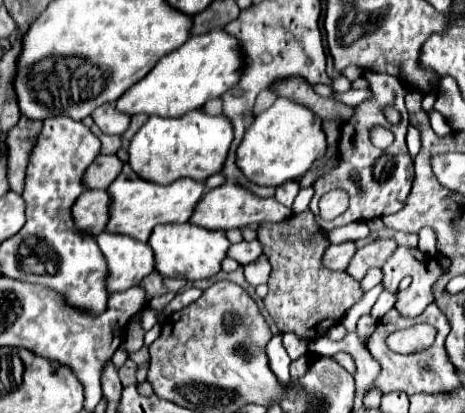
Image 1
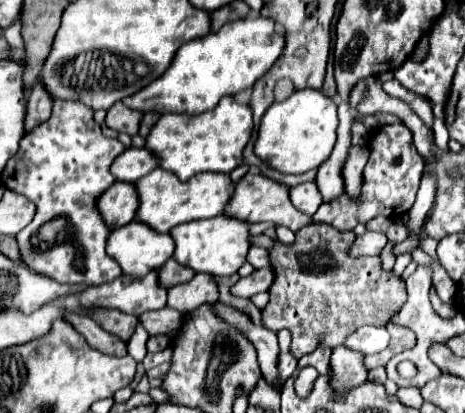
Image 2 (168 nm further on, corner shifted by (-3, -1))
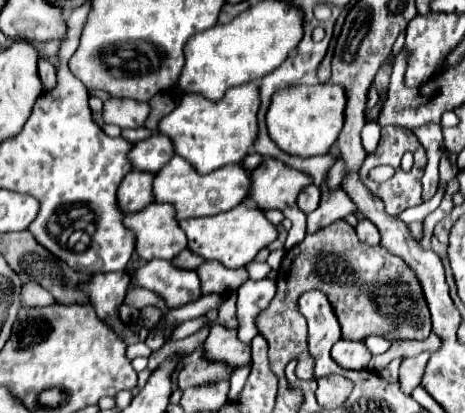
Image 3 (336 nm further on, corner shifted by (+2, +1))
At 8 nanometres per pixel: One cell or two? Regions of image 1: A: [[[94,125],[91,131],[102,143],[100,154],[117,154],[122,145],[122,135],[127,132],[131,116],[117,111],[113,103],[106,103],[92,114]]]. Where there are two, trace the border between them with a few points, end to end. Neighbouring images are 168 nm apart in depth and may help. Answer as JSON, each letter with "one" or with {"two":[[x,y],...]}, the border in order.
{"A":{"two":[[94,125],[106,134],[121,136]]}}

